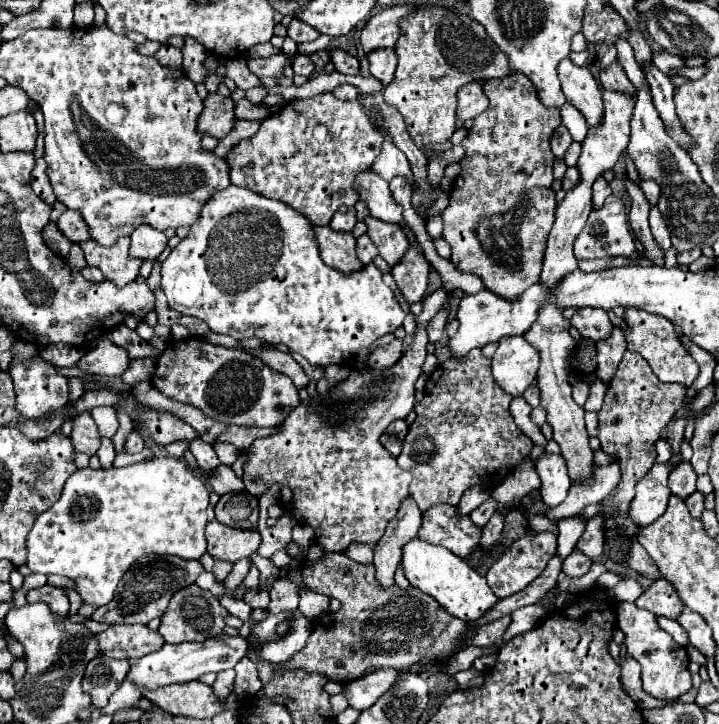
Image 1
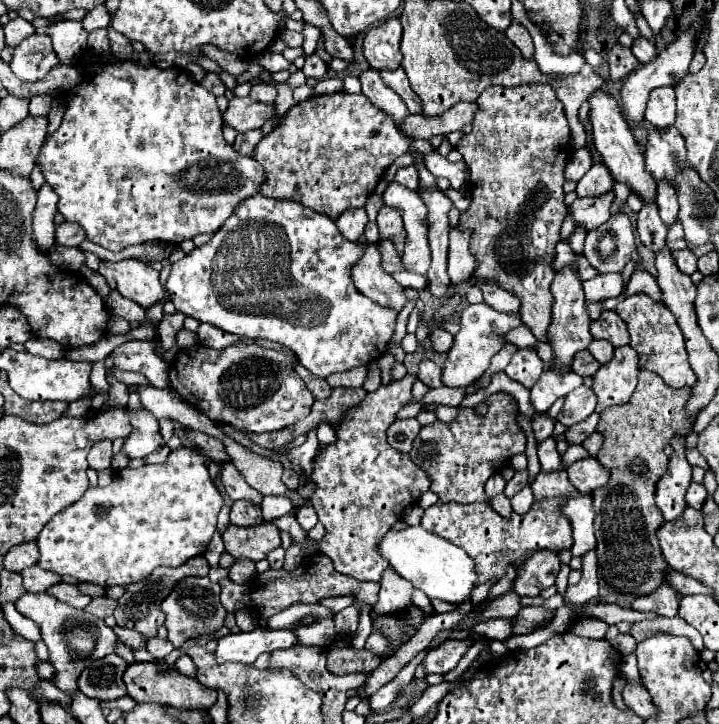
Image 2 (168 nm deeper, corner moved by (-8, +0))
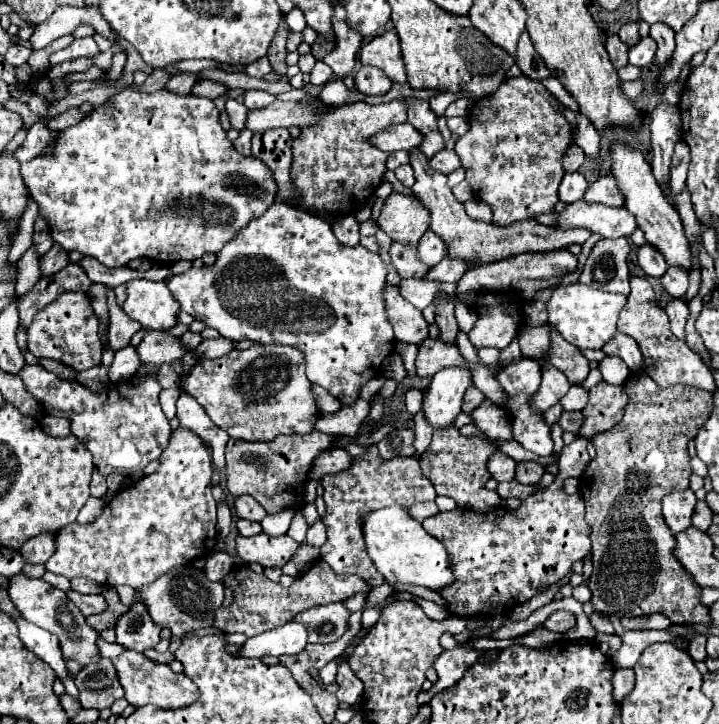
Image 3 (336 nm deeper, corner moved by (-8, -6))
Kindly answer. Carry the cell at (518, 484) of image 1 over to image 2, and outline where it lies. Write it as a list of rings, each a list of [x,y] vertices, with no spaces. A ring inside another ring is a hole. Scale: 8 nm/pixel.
[[[546,413],[538,415],[532,419],[532,427],[534,427],[534,435],[538,441],[544,441],[546,437],[552,437],[552,431],[554,431],[554,419]]]

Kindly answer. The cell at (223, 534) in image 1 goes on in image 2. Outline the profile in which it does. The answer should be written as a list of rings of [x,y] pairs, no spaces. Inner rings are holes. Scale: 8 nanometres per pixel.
[[[260,523],[254,527],[236,527],[230,525],[222,535],[226,551],[232,557],[246,557],[252,561],[266,559],[270,551],[282,545],[280,529],[274,523]]]

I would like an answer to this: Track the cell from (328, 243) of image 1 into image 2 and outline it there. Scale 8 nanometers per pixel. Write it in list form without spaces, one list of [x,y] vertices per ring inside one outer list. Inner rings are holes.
[[[368,243],[362,261],[352,267],[352,281],[360,293],[370,297],[372,301],[378,301],[378,305],[396,309],[398,313],[408,301],[404,287],[396,283],[392,275],[384,273],[380,253],[374,243]]]

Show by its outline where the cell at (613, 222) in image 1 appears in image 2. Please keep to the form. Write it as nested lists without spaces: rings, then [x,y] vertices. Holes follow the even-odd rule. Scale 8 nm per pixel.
[[[624,213],[610,217],[600,229],[590,231],[584,241],[584,257],[600,275],[622,273],[634,251],[634,229]]]

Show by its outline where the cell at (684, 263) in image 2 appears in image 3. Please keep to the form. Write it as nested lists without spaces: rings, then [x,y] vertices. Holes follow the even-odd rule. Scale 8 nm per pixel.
[[[672,265],[668,267],[668,271],[662,275],[662,285],[664,289],[672,295],[672,297],[684,297],[686,289],[688,289],[688,269],[686,267],[678,267]]]

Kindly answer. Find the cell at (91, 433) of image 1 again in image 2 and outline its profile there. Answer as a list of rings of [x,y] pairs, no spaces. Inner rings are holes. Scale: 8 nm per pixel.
[[[102,441],[90,449],[88,463],[94,471],[104,471],[110,467],[110,457],[112,457],[112,441]]]

